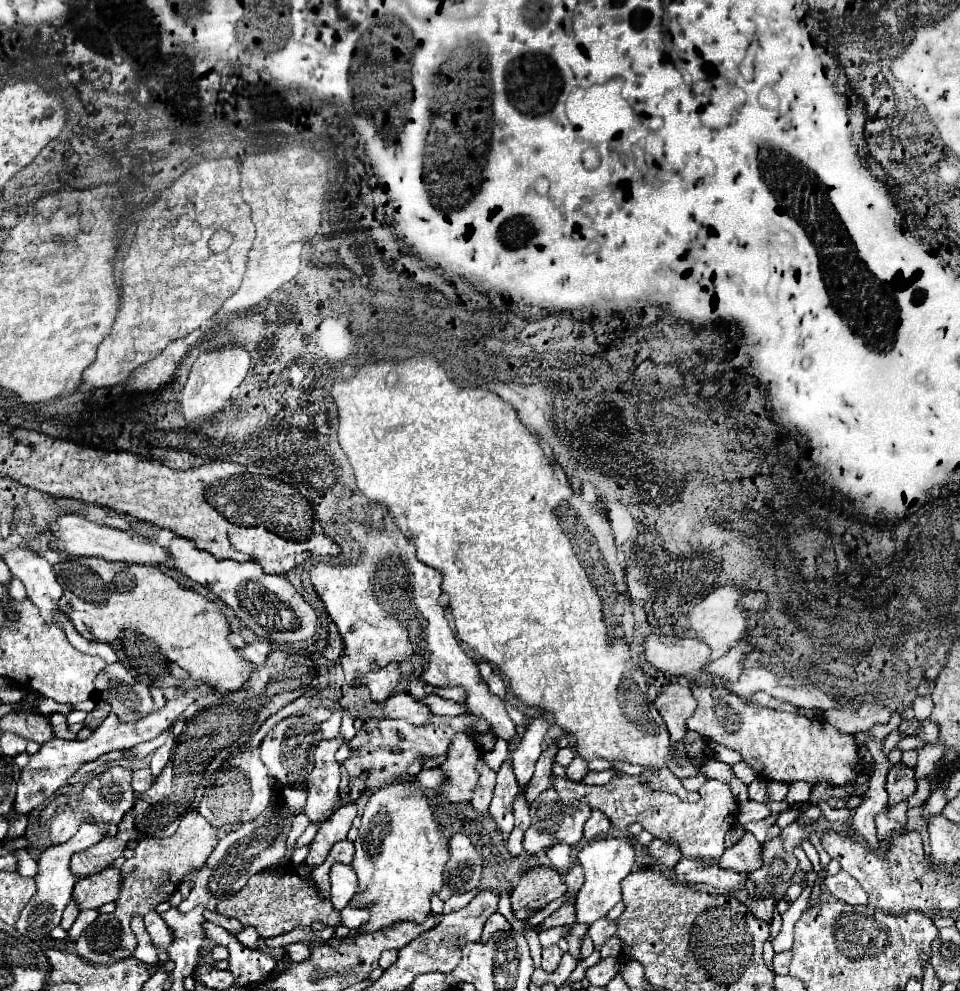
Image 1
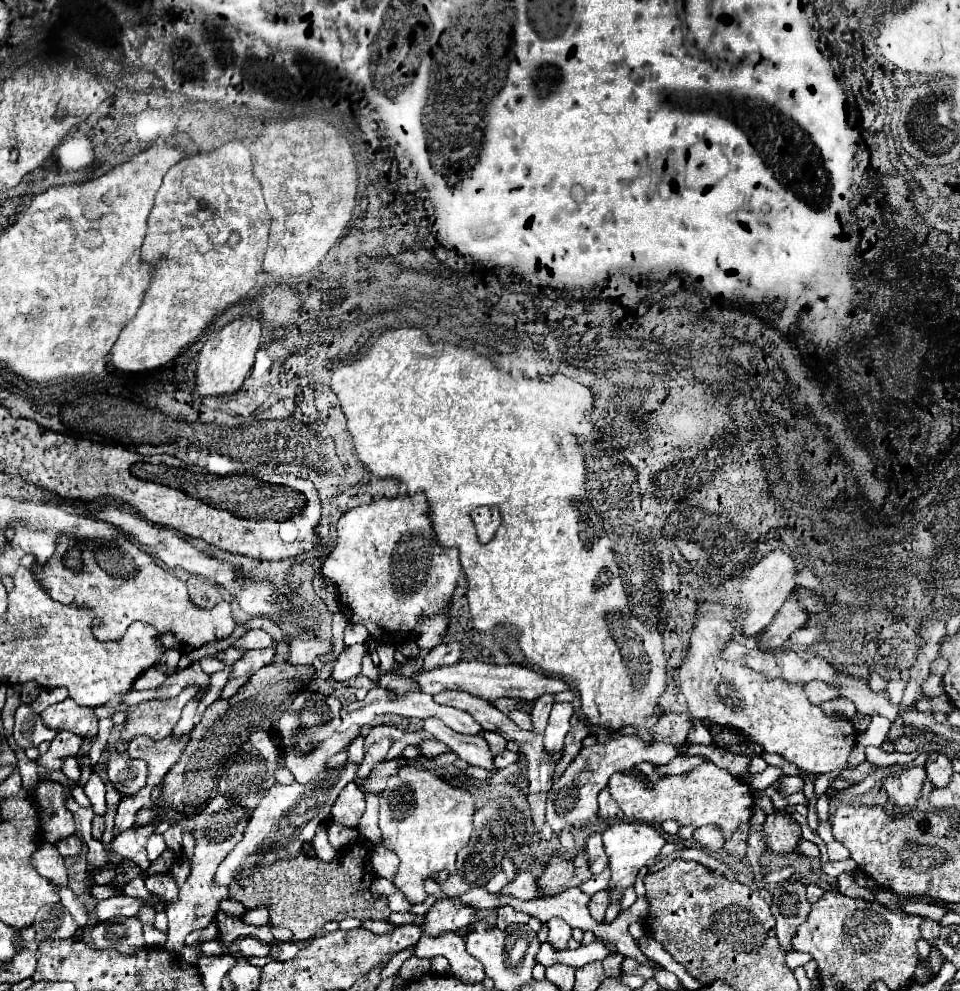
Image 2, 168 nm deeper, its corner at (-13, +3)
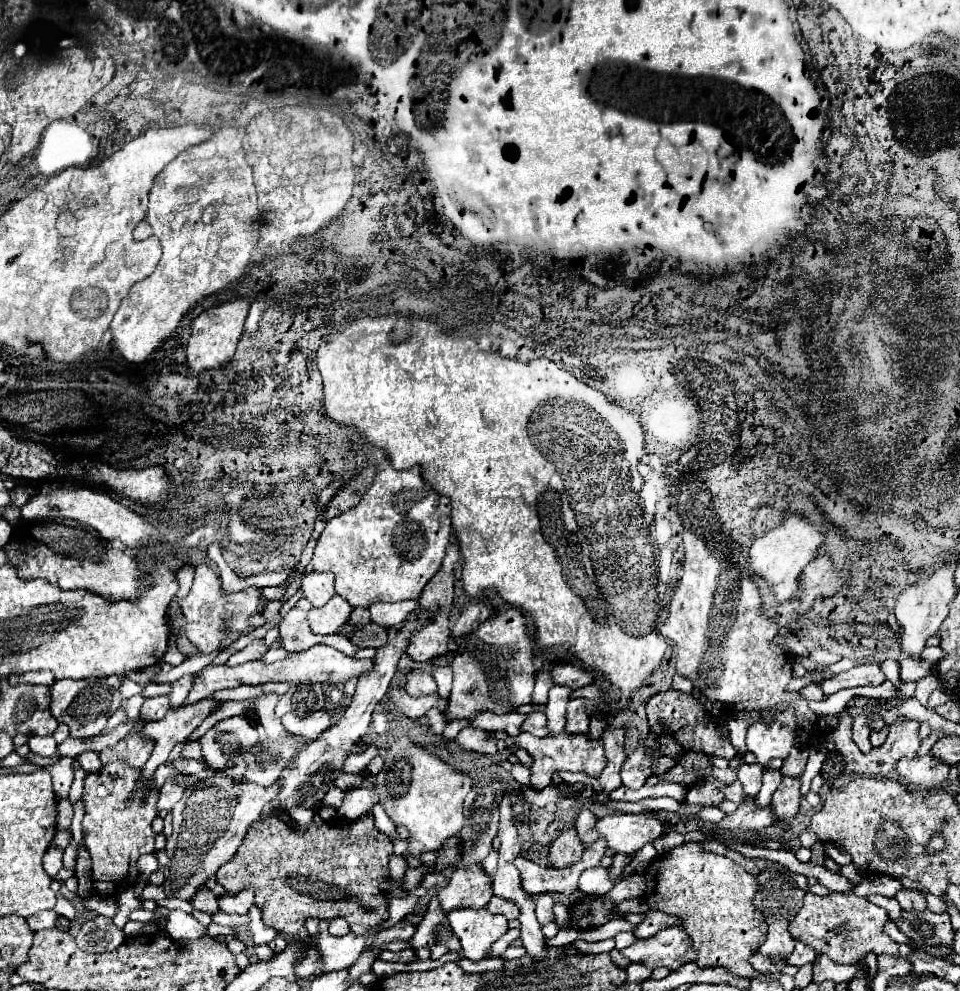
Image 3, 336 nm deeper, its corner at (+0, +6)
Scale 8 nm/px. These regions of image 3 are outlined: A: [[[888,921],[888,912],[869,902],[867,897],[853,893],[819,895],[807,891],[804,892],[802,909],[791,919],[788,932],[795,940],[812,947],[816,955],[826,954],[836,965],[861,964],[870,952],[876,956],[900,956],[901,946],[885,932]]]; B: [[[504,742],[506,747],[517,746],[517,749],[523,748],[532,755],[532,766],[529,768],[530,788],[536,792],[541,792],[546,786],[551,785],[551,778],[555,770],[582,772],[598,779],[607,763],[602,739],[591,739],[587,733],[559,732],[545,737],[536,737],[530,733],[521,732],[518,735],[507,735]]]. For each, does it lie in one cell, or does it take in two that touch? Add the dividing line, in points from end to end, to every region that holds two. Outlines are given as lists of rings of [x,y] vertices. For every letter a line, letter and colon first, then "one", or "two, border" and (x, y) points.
A: one
B: one

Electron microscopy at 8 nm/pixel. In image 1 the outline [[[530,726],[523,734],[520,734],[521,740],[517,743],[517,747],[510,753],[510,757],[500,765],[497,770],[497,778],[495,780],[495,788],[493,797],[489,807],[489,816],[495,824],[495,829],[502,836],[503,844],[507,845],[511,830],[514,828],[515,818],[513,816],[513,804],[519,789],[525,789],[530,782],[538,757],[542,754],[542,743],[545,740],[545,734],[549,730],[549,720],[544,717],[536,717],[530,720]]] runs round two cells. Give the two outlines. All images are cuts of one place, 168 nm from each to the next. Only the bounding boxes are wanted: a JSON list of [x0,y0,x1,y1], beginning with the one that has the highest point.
[[510,716,551,789],[489,757,518,845]]

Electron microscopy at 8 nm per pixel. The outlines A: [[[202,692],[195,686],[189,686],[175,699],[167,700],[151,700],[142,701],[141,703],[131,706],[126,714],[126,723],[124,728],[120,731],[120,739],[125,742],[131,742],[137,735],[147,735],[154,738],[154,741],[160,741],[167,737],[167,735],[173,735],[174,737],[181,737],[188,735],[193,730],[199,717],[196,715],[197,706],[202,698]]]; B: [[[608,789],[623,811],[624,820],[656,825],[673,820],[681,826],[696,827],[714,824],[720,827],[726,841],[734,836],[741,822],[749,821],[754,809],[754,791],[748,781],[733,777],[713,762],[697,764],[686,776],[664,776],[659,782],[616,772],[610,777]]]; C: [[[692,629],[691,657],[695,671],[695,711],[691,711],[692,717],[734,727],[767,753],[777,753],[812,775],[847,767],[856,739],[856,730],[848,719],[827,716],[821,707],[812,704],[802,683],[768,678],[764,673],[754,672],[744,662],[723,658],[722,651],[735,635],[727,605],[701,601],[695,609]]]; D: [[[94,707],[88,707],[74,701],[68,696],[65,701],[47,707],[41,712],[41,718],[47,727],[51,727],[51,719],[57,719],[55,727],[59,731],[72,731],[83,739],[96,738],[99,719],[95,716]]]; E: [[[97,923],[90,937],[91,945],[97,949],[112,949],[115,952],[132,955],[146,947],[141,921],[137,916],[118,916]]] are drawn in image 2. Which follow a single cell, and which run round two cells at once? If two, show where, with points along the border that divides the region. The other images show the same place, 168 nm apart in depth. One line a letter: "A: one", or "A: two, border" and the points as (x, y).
A: two, border (200, 695), (195, 695), (182, 708), (180, 717), (171, 731), (172, 734)
B: one
C: one
D: one
E: one

